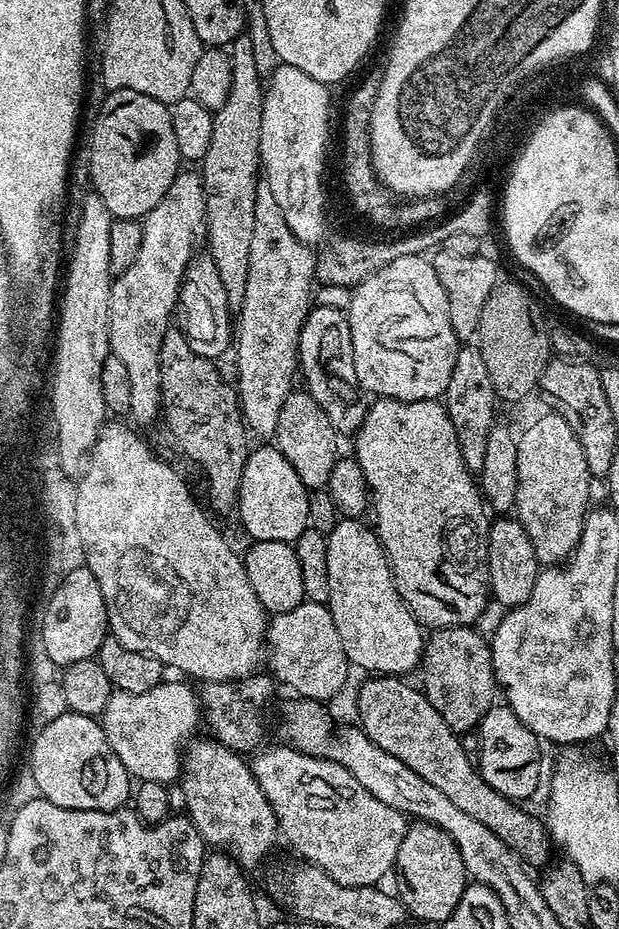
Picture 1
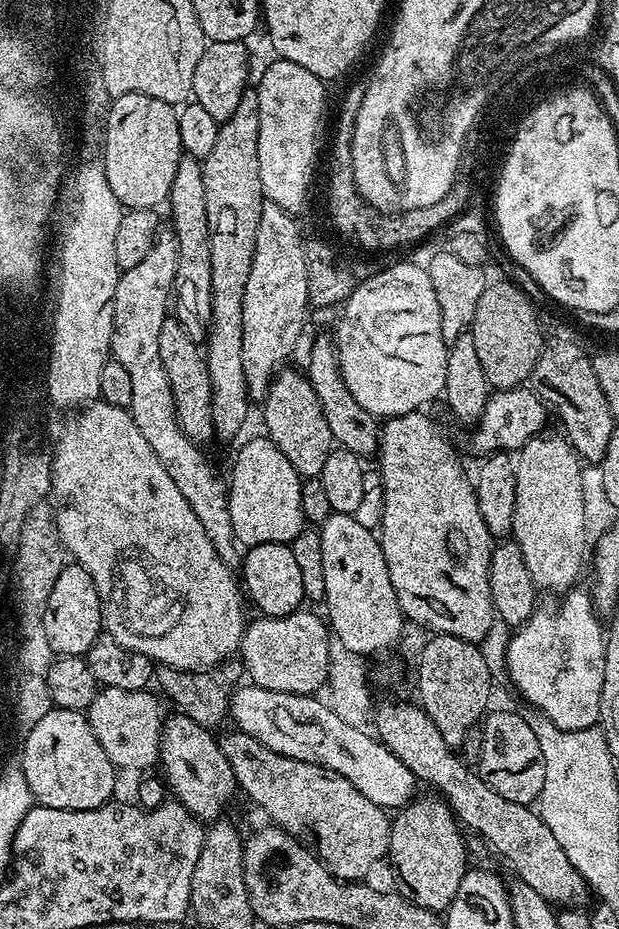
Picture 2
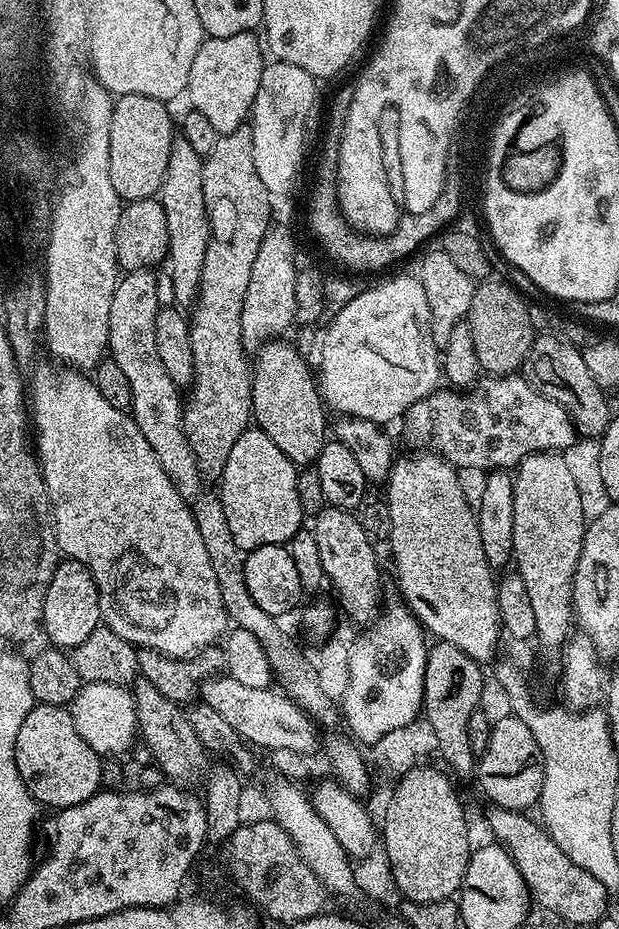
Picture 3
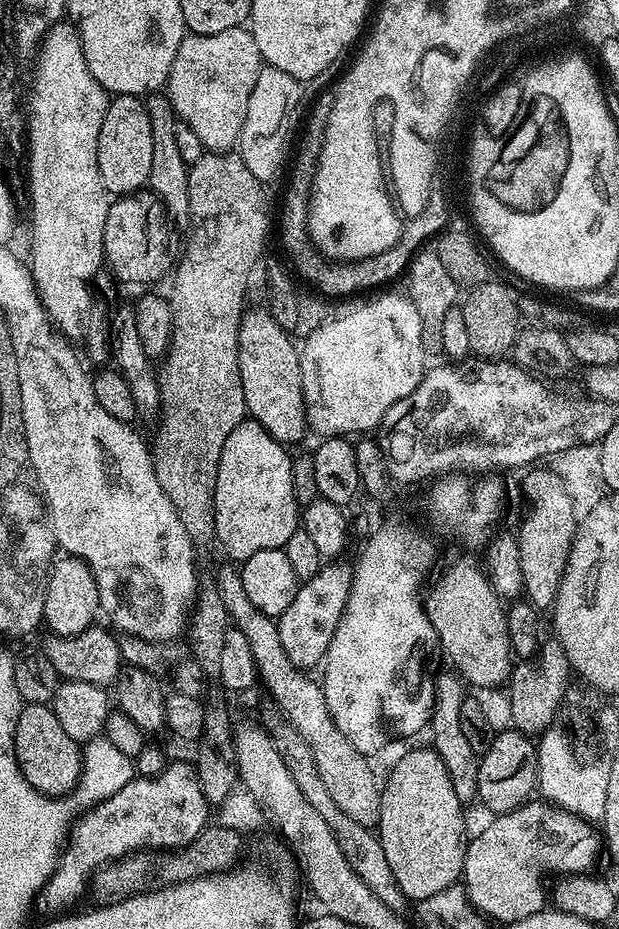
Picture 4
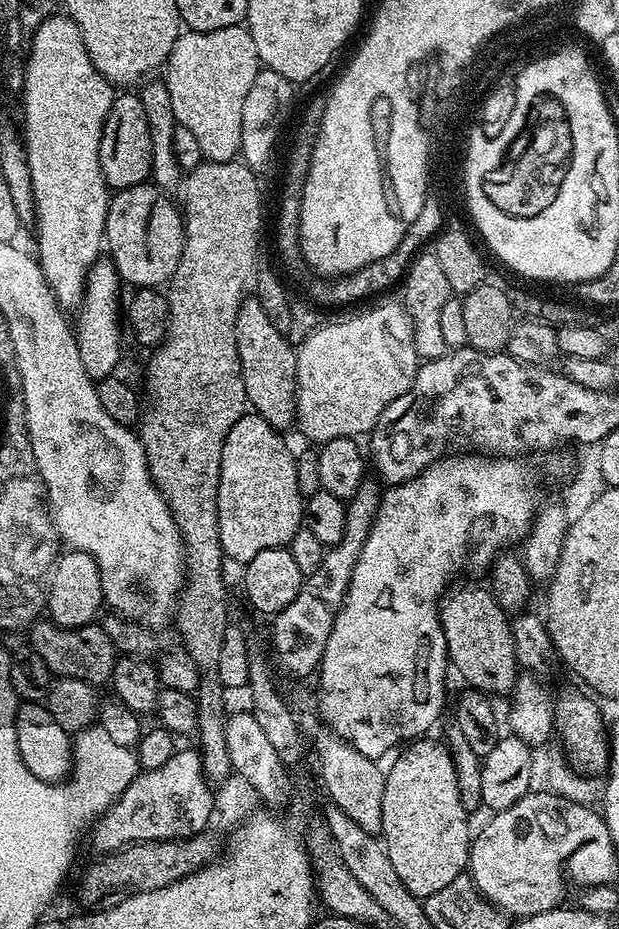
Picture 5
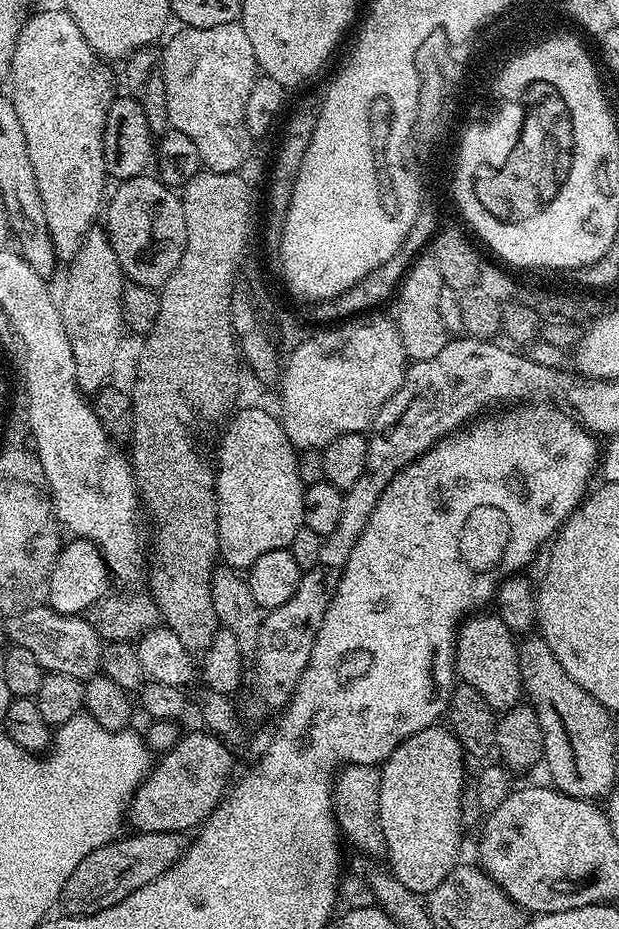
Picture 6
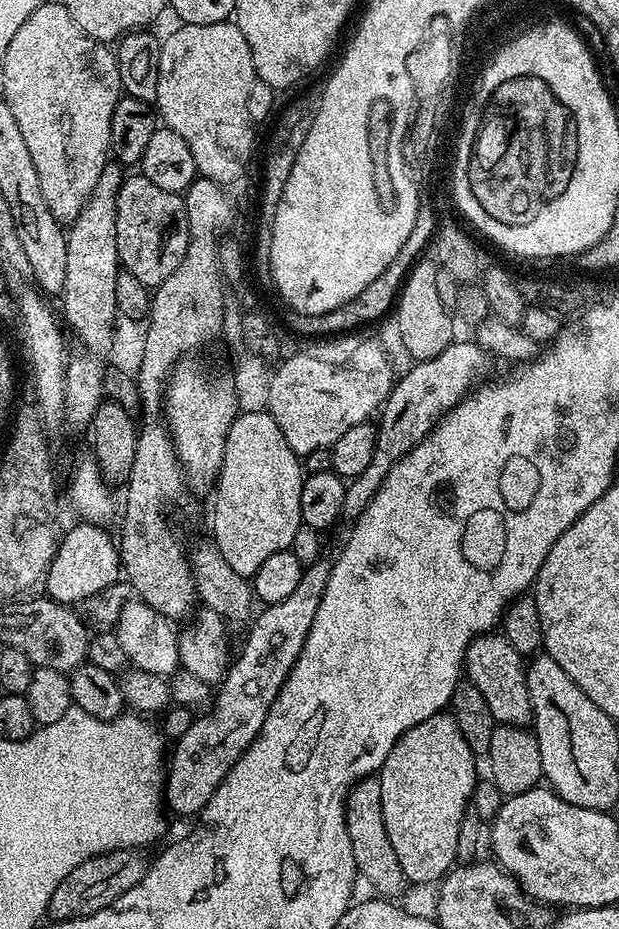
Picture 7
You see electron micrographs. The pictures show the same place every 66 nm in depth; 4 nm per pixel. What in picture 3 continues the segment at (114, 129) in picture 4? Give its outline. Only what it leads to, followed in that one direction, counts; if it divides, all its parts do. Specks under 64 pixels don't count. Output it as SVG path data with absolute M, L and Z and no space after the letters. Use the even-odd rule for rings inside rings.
M126 94L125 96L115 97L112 106L112 117L110 118L110 182L114 186L114 190L120 195L121 201L151 200L159 193L162 186L162 178L166 178L166 162L170 162L174 139L174 133L172 133L172 116L168 113L168 108L169 105L165 101L158 98L146 98L146 94Z

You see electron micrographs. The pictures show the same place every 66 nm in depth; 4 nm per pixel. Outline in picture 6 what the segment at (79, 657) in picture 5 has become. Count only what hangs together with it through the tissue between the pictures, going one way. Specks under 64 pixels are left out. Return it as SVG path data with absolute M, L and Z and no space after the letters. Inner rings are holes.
M50 607L31 608L11 621L8 632L13 645L30 650L45 673L70 674L81 682L100 672L100 655L104 649L99 634L83 615L67 616Z

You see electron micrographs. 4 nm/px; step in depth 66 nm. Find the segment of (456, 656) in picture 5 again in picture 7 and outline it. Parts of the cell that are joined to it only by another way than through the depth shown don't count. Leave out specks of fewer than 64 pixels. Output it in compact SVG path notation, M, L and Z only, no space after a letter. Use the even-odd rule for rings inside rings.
M480 634L473 638L468 643L462 668L467 679L482 690L486 706L490 706L490 714L494 714L497 725L524 726L531 721L532 703L526 686L526 664L503 634Z

